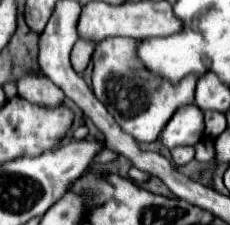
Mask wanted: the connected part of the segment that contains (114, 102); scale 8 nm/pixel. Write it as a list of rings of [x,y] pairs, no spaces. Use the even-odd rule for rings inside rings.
[[[112,38],[104,40],[104,44],[94,50],[92,90],[122,130],[130,132],[130,136],[138,144],[150,144],[160,136],[162,128],[168,124],[178,108],[194,102],[194,86],[198,78],[188,76],[188,80],[182,80],[178,88],[172,88],[170,84],[160,84],[160,80],[152,80],[152,76],[148,76],[148,72],[144,72],[144,68],[140,68],[140,64],[132,60],[132,48],[136,48],[136,40]]]

